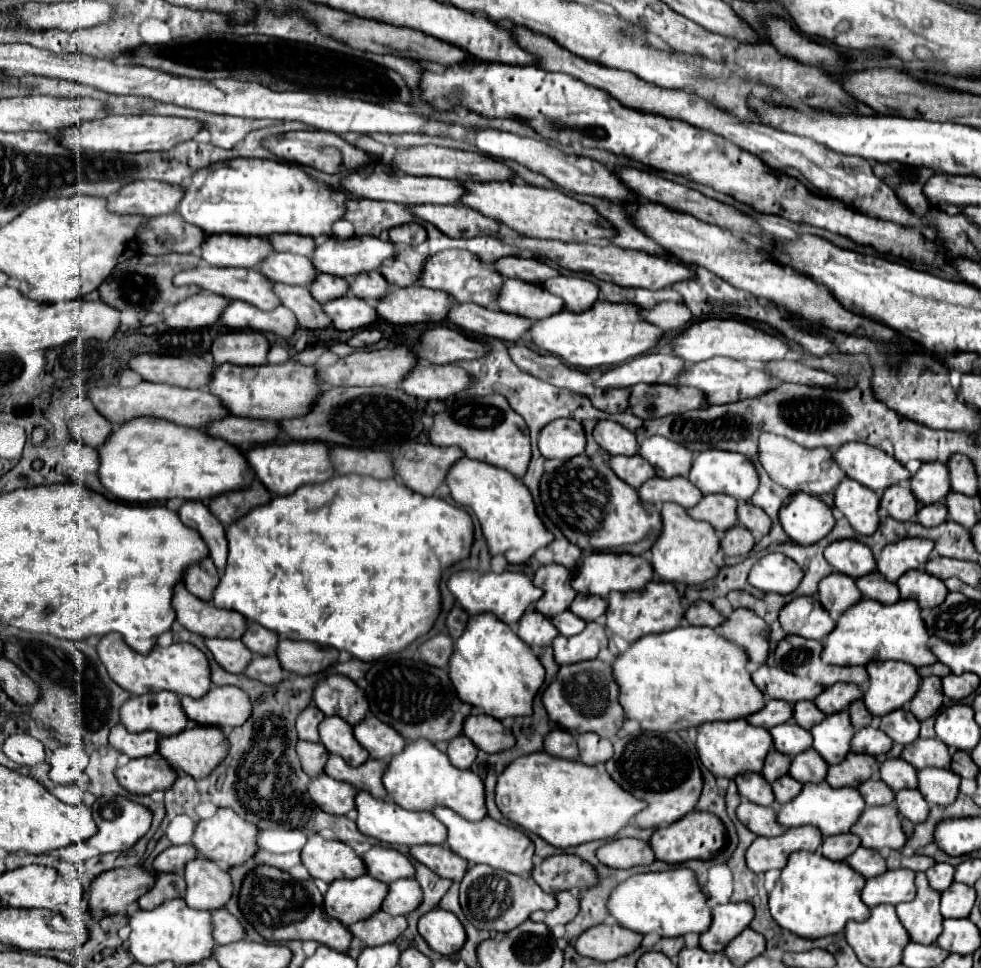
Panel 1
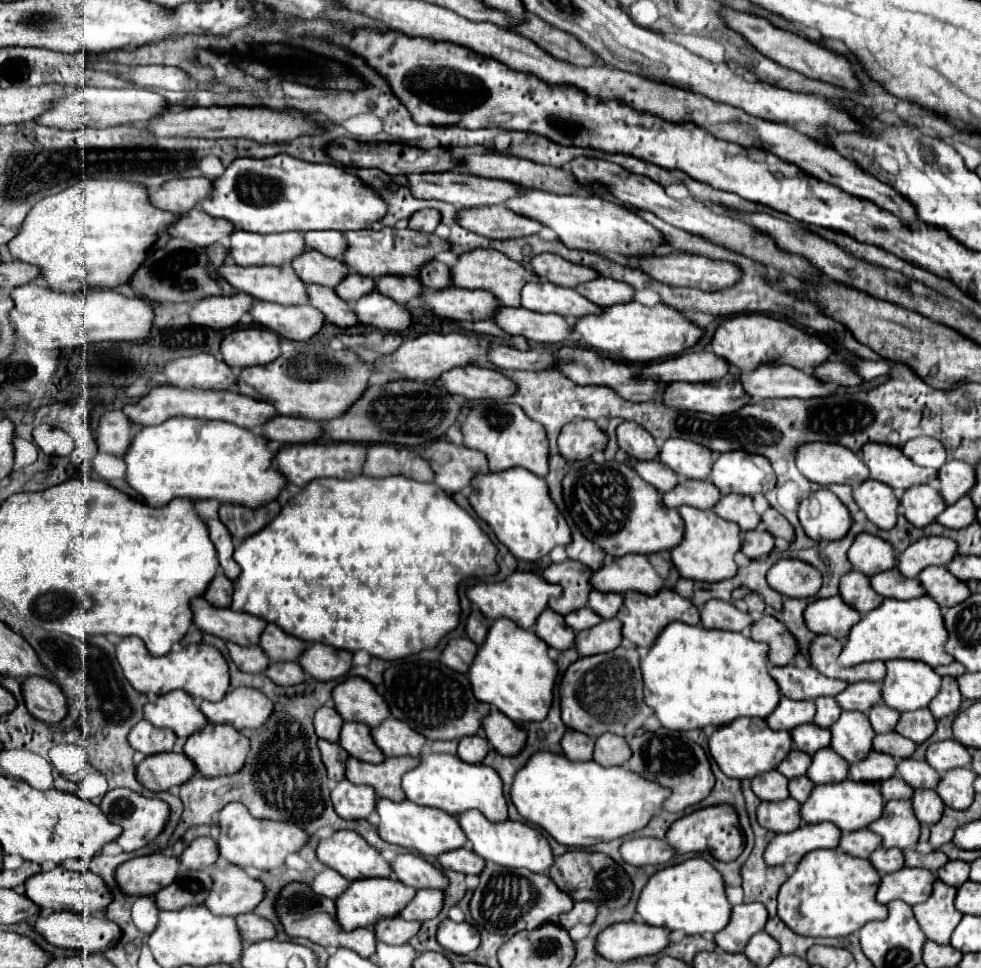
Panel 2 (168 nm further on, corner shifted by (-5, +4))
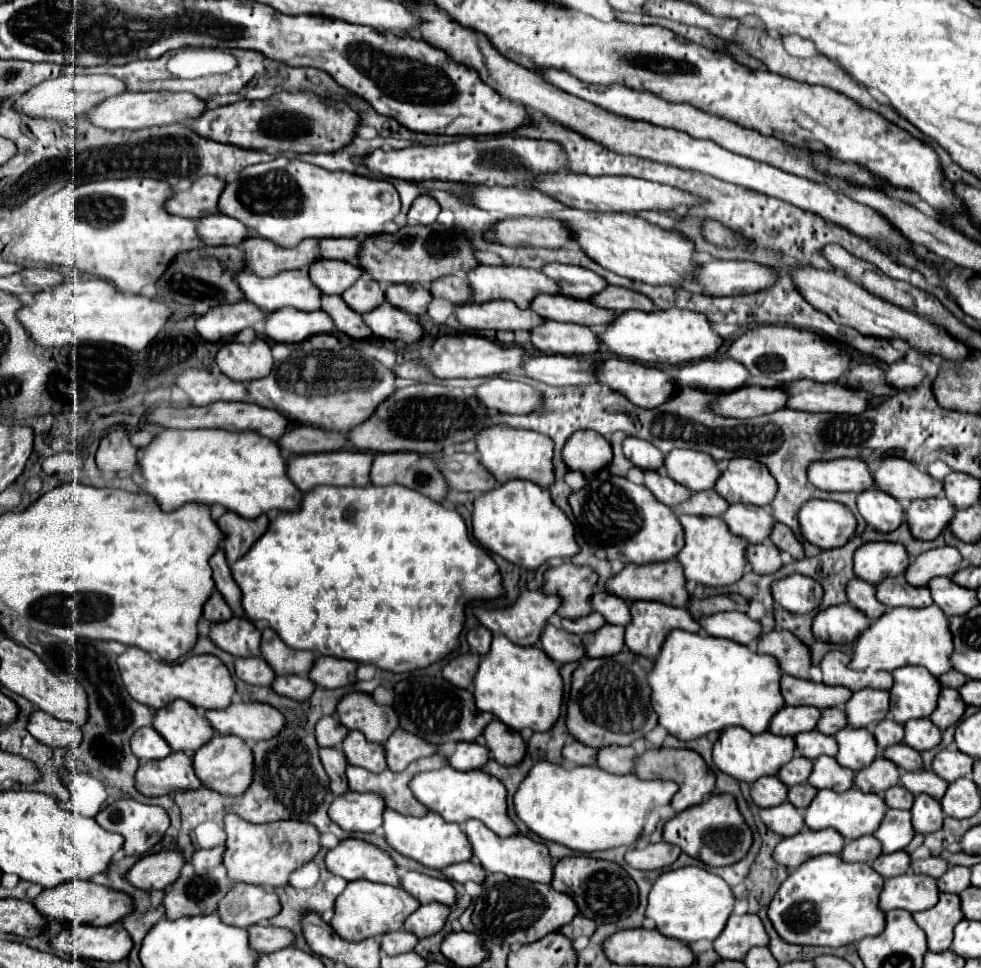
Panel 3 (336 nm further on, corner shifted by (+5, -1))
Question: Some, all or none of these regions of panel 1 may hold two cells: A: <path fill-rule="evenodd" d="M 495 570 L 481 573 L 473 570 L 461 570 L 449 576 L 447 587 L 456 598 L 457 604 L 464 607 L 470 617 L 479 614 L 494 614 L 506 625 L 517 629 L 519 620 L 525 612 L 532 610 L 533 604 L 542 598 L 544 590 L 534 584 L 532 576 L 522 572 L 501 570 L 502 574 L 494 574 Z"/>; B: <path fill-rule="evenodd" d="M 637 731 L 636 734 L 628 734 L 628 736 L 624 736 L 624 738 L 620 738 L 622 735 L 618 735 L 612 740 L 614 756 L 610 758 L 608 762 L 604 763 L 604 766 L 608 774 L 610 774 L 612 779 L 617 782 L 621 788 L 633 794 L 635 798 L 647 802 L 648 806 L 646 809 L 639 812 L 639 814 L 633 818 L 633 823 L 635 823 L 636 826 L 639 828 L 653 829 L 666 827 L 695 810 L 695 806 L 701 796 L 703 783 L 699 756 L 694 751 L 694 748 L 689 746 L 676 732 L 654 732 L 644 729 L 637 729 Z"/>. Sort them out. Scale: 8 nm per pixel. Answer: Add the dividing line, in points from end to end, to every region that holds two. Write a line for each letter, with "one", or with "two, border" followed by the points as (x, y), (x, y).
A: one
B: one

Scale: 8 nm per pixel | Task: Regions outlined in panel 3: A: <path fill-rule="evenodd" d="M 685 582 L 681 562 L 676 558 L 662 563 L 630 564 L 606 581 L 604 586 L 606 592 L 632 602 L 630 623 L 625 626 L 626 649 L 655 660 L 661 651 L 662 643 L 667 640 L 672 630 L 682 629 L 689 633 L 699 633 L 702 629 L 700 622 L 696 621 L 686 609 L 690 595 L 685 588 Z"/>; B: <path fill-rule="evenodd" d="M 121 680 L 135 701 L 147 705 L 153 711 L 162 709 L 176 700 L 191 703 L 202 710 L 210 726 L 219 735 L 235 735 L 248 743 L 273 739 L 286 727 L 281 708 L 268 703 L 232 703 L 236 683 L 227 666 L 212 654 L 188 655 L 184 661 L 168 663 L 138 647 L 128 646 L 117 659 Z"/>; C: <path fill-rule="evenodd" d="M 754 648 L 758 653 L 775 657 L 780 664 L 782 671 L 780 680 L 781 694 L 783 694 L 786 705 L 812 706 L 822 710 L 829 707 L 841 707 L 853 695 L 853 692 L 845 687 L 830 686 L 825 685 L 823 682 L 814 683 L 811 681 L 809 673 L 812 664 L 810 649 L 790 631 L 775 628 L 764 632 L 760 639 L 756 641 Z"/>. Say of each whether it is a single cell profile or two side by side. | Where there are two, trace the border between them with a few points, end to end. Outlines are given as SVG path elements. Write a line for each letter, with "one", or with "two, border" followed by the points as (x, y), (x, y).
A: two, border (632, 602), (639, 599), (658, 600), (672, 606), (685, 608)
B: two, border (230, 706), (205, 709), (203, 711)
C: two, border (782, 674), (791, 674), (798, 678), (810, 680)

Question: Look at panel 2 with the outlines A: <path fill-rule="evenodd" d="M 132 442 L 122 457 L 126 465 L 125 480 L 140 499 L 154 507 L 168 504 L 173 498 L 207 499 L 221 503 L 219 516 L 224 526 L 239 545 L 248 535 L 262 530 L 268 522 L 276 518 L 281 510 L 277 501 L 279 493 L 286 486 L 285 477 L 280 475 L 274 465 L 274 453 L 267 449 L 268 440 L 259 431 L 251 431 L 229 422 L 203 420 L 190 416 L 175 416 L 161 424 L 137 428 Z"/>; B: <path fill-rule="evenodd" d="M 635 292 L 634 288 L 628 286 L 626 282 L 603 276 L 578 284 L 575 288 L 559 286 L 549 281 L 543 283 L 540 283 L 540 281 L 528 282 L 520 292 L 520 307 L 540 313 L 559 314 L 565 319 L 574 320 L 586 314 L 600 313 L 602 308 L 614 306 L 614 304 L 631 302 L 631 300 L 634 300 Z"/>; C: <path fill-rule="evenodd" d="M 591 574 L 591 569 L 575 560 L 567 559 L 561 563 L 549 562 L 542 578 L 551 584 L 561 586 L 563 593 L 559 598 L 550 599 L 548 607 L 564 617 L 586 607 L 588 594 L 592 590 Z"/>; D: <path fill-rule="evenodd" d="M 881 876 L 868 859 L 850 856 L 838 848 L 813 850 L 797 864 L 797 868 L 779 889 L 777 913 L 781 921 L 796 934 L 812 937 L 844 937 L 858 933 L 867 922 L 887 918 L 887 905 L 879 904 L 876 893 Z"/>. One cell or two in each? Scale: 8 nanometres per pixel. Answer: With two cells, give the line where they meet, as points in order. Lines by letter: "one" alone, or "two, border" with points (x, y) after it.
A: two, border (276, 499), (272, 498), (254, 507), (243, 503), (221, 503)
B: two, border (573, 289), (593, 301), (601, 309)
C: one
D: one

